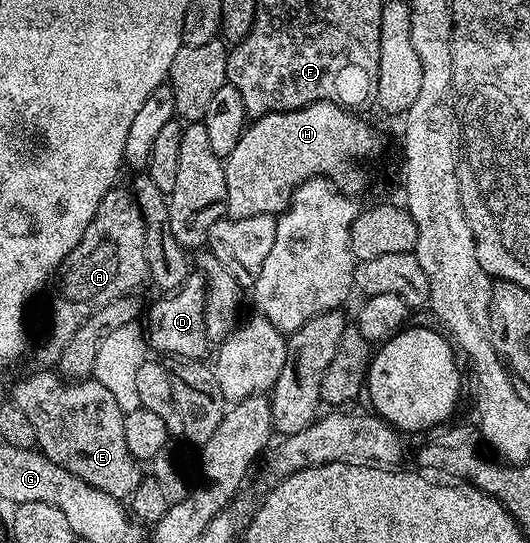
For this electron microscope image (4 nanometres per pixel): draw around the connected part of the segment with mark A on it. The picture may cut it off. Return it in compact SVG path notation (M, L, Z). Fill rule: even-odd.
M116 187L101 199L97 215L81 235L81 243L59 265L53 281L55 294L51 297L51 334L39 349L40 359L58 362L59 352L77 335L77 327L89 315L105 307L105 303L113 303L113 299L132 296L147 280L143 216L130 188Z

